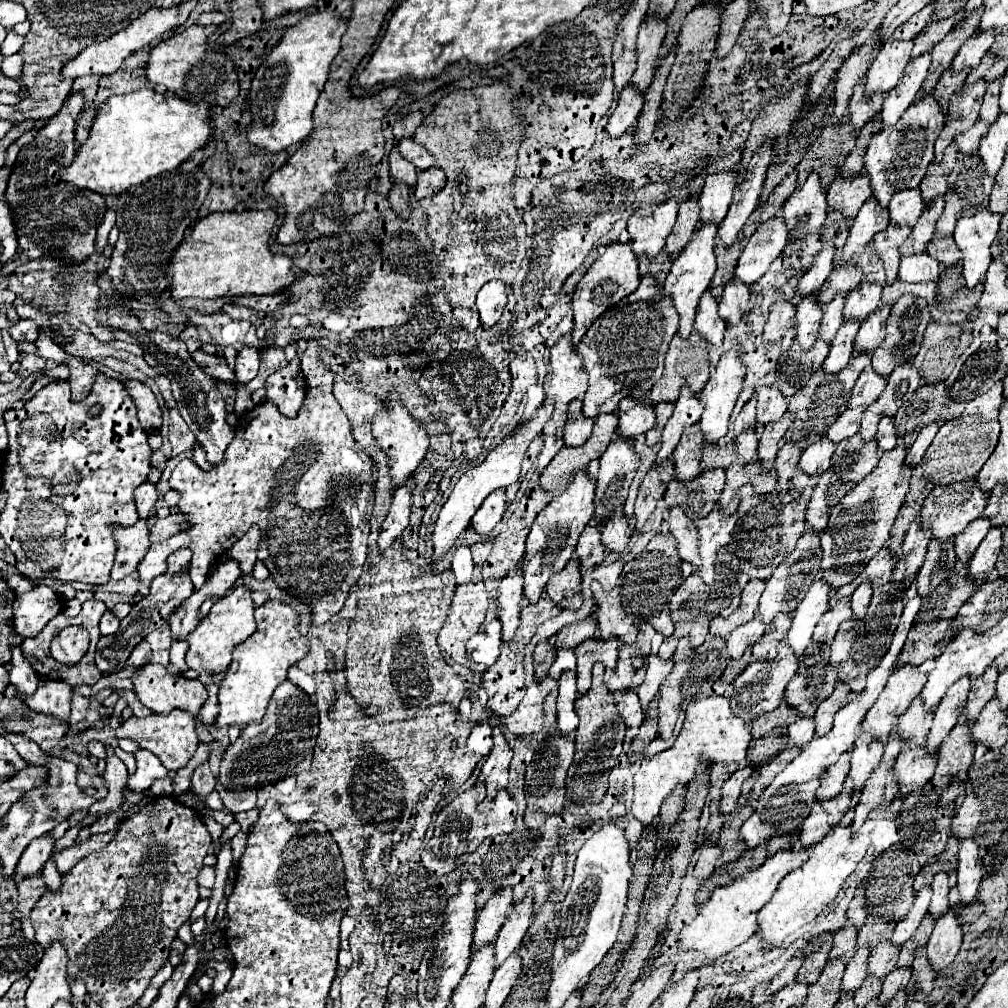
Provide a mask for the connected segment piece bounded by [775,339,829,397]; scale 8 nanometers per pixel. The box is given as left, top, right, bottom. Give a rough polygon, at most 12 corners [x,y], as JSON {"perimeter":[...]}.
{"perimeter":[[817,339],[809,351],[793,341],[775,371],[783,397],[801,391],[823,365],[829,343]]}

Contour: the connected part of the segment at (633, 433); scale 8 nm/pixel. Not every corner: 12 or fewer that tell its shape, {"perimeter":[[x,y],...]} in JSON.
{"perimeter":[[621,399],[617,435],[635,439],[655,425],[653,405]]}

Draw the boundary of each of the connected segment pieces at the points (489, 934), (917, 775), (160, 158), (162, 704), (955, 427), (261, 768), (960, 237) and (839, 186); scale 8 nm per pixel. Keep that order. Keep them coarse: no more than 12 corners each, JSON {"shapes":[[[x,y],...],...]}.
{"shapes":[[[511,889],[477,913],[473,953],[495,941],[511,905]],[[903,747],[893,767],[901,799],[933,777],[937,757]],[[113,95],[59,177],[99,195],[175,169],[209,105]],[[147,663],[129,679],[155,713],[185,709],[207,701],[199,679]],[[1003,383],[943,423],[921,461],[925,481],[973,479],[999,437]],[[289,679],[227,747],[223,789],[307,771],[317,707]],[[983,209],[957,221],[967,289],[987,273],[999,213]],[[867,175],[837,177],[827,187],[831,211],[853,219],[871,197]]]}

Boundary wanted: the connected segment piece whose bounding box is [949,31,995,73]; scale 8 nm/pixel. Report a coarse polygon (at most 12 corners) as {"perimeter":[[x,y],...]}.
{"perimeter":[[995,31],[963,43],[949,69],[973,69],[989,51]]}

